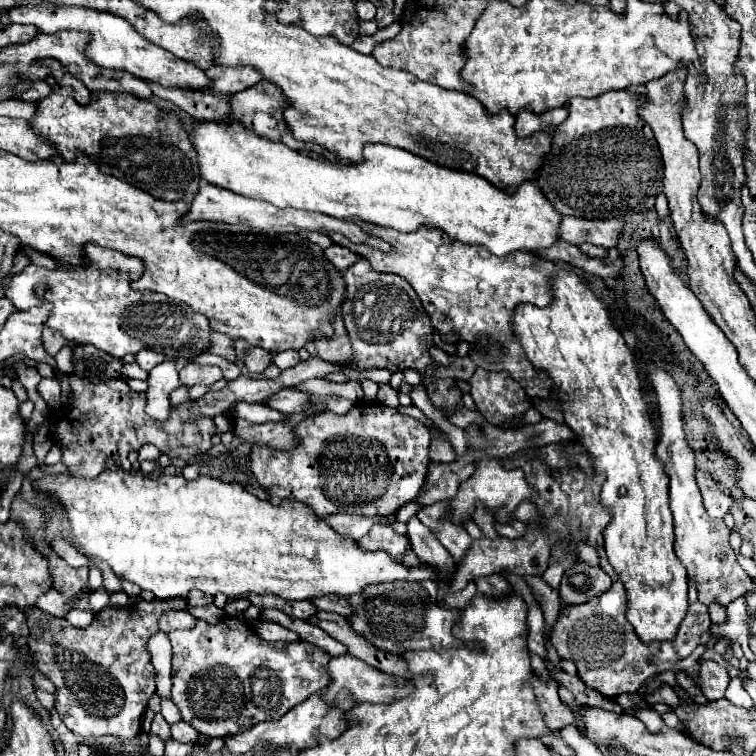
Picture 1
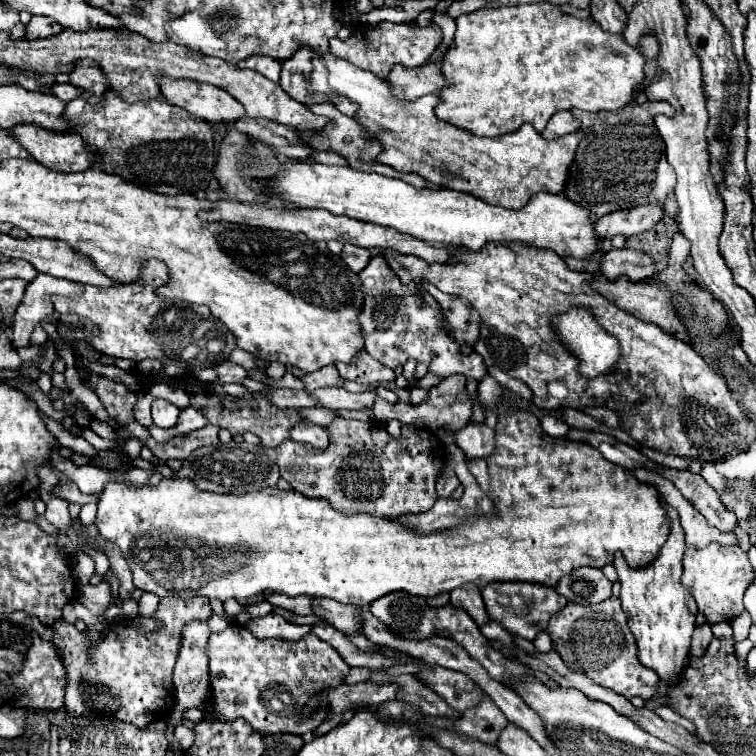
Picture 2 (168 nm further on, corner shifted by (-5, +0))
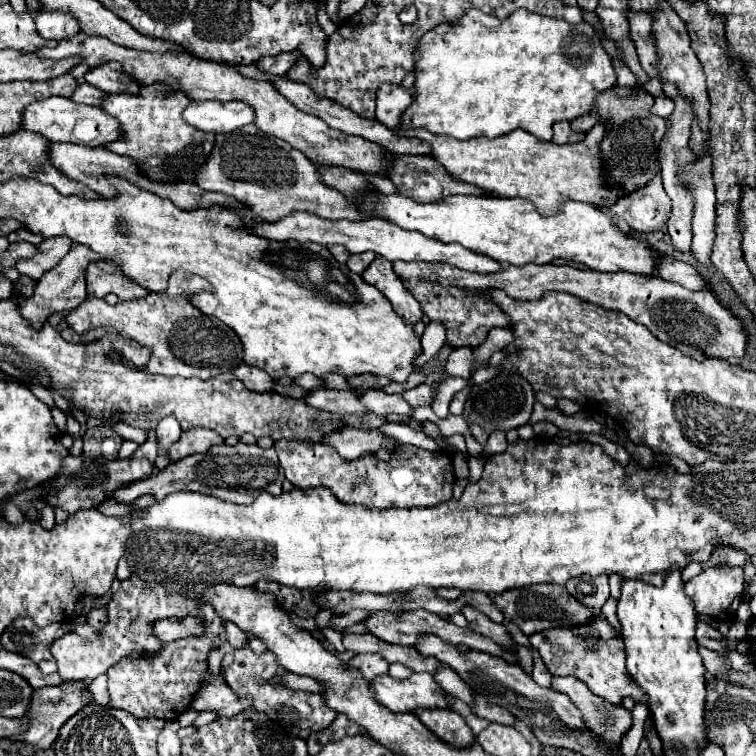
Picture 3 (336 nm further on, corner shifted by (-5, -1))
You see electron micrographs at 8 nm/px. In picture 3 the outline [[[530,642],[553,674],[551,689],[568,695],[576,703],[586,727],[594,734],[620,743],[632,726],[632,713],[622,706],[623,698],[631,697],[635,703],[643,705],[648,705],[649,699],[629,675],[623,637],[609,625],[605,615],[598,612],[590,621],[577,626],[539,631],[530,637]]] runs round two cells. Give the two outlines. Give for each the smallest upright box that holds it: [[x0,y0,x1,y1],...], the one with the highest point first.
[[531,612,649,705],[551,676,632,743]]

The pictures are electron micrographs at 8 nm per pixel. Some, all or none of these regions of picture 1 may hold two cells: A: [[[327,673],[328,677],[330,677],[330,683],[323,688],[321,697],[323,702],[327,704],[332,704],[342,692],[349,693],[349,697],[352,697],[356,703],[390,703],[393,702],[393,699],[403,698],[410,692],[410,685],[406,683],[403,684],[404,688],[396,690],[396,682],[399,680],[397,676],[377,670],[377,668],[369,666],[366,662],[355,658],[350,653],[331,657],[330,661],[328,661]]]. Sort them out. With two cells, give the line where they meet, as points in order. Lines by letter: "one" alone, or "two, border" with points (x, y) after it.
A: one

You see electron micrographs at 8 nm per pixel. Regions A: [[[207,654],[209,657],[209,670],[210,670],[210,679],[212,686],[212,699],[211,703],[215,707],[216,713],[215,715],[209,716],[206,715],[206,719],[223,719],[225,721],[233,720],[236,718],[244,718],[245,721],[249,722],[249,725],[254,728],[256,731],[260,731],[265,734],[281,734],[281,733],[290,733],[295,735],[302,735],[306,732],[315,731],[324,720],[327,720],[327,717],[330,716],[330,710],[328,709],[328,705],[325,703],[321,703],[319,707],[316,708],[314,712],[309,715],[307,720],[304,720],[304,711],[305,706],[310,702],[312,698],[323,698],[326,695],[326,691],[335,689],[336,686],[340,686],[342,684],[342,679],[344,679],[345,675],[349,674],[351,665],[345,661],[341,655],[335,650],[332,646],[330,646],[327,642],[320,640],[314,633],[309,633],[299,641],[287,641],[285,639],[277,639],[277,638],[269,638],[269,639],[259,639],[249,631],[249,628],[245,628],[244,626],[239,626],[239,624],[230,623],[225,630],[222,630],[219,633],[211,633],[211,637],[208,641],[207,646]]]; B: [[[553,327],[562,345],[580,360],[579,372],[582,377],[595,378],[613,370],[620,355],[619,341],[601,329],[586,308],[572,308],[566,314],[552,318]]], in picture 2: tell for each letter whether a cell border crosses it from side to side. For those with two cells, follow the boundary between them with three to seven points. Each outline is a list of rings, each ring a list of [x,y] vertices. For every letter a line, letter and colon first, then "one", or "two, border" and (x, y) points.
A: one
B: one

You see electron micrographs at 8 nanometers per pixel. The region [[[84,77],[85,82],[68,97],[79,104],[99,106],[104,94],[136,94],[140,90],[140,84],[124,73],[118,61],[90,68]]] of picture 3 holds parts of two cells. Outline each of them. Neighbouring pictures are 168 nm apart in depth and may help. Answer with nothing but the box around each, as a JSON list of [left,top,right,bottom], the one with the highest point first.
[[84,61,140,94],[68,82,104,106]]

